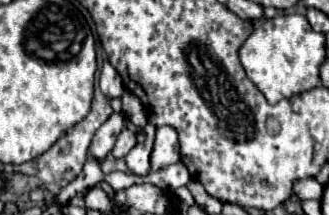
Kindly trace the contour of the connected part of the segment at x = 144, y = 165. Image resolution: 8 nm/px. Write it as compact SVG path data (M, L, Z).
M147 123L144 127L145 143L137 143L125 157L127 161L127 167L131 173L137 173L137 175L147 175L149 169L151 169L151 163L149 163L149 155L151 155L151 149L153 149L156 127Z

